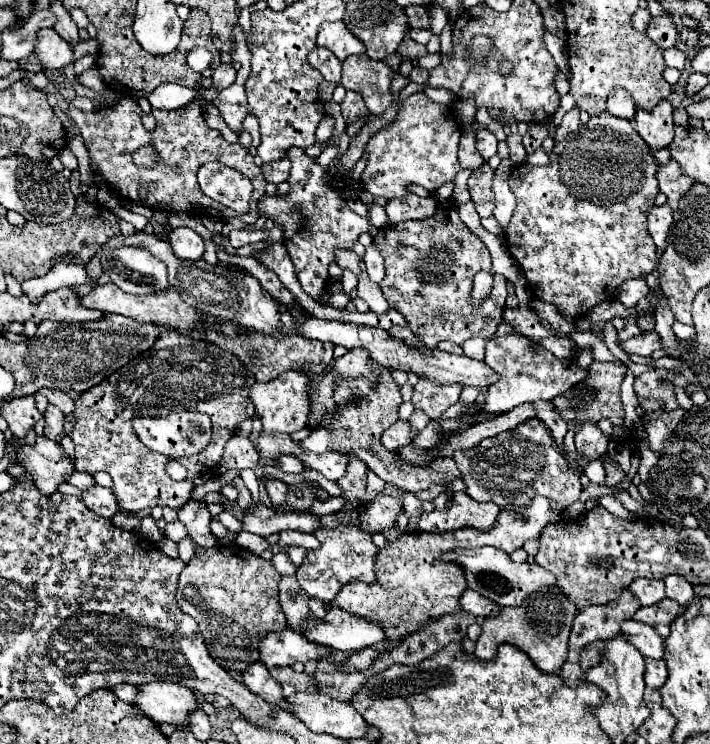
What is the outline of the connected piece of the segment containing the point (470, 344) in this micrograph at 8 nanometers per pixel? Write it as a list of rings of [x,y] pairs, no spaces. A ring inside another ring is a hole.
[[[471,338],[463,344],[463,352],[471,359],[483,360],[485,357],[486,344],[487,340],[485,339]]]

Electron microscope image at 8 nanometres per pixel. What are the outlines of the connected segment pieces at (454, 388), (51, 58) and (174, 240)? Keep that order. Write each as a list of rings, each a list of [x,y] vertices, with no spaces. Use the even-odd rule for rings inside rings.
[[[419,378],[415,390],[413,390],[413,406],[425,410],[429,419],[435,420],[445,414],[445,410],[453,404],[459,402],[461,394],[461,384],[449,384],[449,386],[439,386],[431,380]]]
[[[43,28],[37,32],[35,58],[45,70],[61,70],[75,60],[73,48],[53,28]]]
[[[175,228],[169,232],[169,244],[177,258],[199,260],[203,256],[203,240],[191,228]]]

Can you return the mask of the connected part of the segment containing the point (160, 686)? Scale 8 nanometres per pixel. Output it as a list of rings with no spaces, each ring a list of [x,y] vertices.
[[[151,682],[151,684],[143,684],[137,688],[137,698],[135,698],[135,706],[141,708],[141,712],[153,720],[155,724],[175,724],[181,726],[187,718],[189,712],[199,708],[199,702],[195,698],[195,692],[181,686],[181,684],[173,684],[173,682]]]

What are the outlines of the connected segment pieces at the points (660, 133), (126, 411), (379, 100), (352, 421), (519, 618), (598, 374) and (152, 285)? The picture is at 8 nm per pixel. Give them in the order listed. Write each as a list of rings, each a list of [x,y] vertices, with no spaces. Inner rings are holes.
[[[661,100],[653,110],[637,110],[635,112],[635,130],[643,136],[649,148],[659,150],[667,148],[673,142],[673,106],[667,100]]]
[[[165,332],[153,348],[133,358],[129,364],[107,376],[101,384],[85,390],[75,400],[75,430],[71,434],[71,440],[75,444],[75,468],[79,472],[95,474],[99,470],[107,472],[113,478],[113,494],[117,496],[117,502],[121,508],[129,512],[139,512],[145,508],[155,506],[169,506],[173,510],[179,510],[191,496],[193,490],[193,478],[187,478],[183,482],[175,482],[167,476],[165,464],[169,462],[167,456],[149,450],[143,446],[137,438],[137,434],[131,428],[133,416],[163,416],[169,412],[179,410],[195,410],[203,412],[213,422],[213,438],[207,444],[207,452],[223,452],[225,442],[235,436],[239,424],[245,418],[251,418],[255,414],[253,402],[249,400],[249,388],[255,382],[255,376],[233,356],[231,352],[225,352],[217,348],[215,344],[209,344],[207,340],[193,338],[193,336],[181,336],[181,332]]]
[[[367,54],[349,56],[343,62],[341,86],[359,92],[373,114],[383,114],[391,104],[391,78],[395,70],[381,60],[371,60]]]
[[[381,368],[381,376],[377,376],[377,384],[373,392],[365,396],[361,404],[345,404],[343,408],[337,408],[337,412],[333,412],[331,416],[325,416],[321,428],[317,428],[309,438],[305,438],[301,446],[307,448],[309,452],[319,452],[319,454],[327,450],[341,450],[341,452],[353,450],[353,454],[357,454],[367,464],[367,468],[373,470],[381,480],[409,492],[421,492],[435,484],[451,492],[463,492],[465,484],[457,476],[441,474],[441,472],[435,472],[433,468],[399,468],[397,456],[379,442],[379,436],[382,436],[383,430],[387,430],[399,419],[398,409],[401,402],[403,400],[401,400],[399,384],[391,378],[391,372],[387,368]]]
[[[559,586],[541,588],[527,596],[521,606],[501,608],[499,614],[485,618],[483,634],[475,644],[475,656],[481,660],[493,660],[497,656],[497,648],[501,644],[511,644],[523,650],[531,662],[545,674],[555,674],[567,656],[567,640],[573,626],[573,618],[577,616],[577,608]]]
[[[593,362],[591,366],[597,366],[597,370],[591,370],[589,376],[579,386],[571,388],[567,394],[557,396],[553,400],[555,410],[567,418],[569,432],[573,432],[575,420],[595,420],[597,422],[607,416],[607,410],[611,410],[611,412],[617,410],[617,426],[623,426],[623,422],[625,422],[625,408],[623,408],[623,402],[619,396],[619,388],[621,388],[621,382],[627,374],[627,366],[613,364],[613,362]]]
[[[121,246],[101,252],[101,268],[129,294],[153,294],[169,286],[167,266],[145,248]]]

